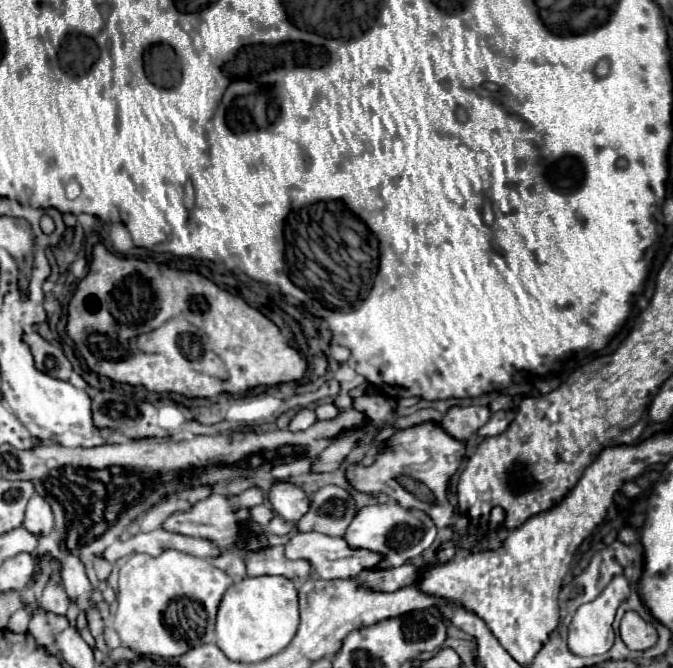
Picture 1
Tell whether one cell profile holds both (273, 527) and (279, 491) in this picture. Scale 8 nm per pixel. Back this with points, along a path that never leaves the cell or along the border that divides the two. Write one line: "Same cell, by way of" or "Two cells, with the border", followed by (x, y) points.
Two cells, with the border (275, 515), (285, 518), (288, 522), (295, 523)

